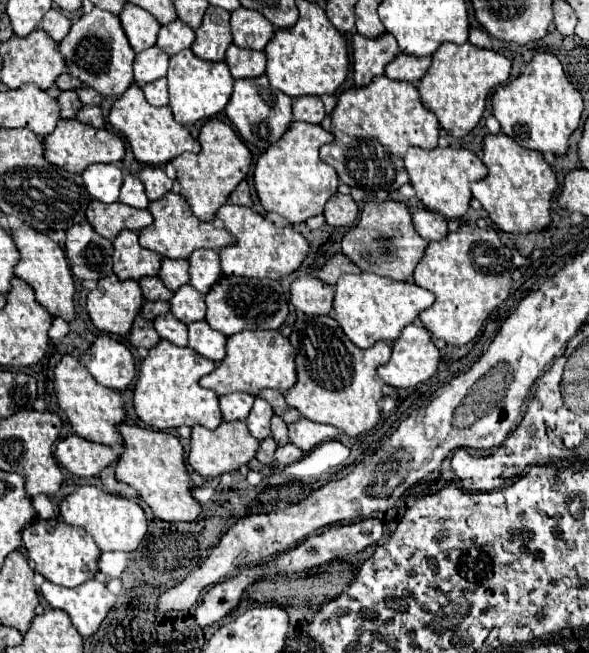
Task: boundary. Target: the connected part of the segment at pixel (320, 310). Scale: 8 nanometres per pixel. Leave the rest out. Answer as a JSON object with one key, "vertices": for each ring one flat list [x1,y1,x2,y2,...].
{"vertices":[[298,277,290,287,290,295,292,305,310,317,330,315,332,311,334,287,316,277]]}

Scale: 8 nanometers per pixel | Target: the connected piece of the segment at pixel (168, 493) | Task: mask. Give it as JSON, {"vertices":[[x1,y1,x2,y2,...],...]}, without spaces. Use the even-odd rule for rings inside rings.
{"vertices":[[120,425,118,429,124,437,124,453,116,463,116,479,134,487,140,493,140,499,148,503,158,519,166,523,196,521,202,513,202,505,190,493,194,485,184,461,184,447,180,445,178,437,148,427]]}

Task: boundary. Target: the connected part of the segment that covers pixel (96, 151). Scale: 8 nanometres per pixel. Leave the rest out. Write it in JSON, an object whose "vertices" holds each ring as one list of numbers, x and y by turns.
{"vertices":[[62,119,56,125,54,133,50,133,44,139,44,145,46,145,46,161,70,173,82,173,88,165,94,165,94,163,120,163,126,153,126,145,118,133,108,131,108,129,96,129,92,125,84,125,78,119,74,121]]}

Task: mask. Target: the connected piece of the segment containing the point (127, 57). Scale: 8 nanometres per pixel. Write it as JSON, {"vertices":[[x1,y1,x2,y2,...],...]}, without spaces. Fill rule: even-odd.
{"vertices":[[94,7,90,13,82,15,78,23,72,25,70,33,60,43,60,53,66,57,70,75,106,97,120,97,134,83,132,65,136,53,130,47,126,33,122,31,118,15]]}

